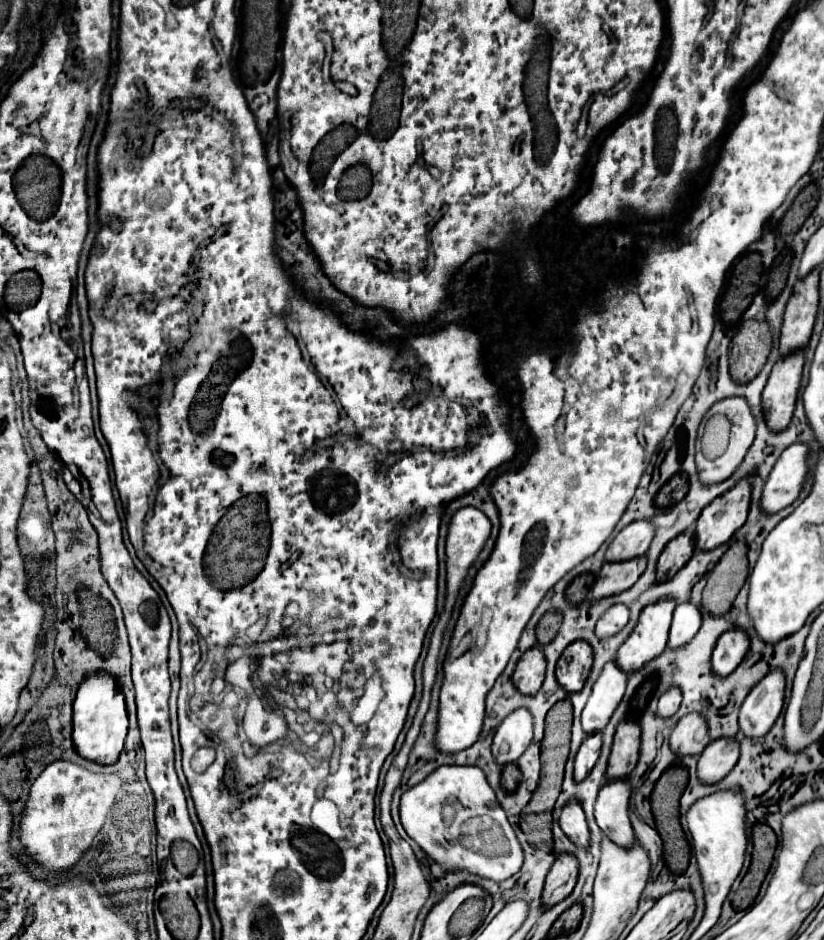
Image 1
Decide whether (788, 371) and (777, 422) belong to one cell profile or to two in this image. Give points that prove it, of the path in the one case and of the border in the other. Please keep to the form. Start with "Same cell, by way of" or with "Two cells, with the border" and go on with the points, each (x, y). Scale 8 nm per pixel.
Same cell, by way of (777, 397)

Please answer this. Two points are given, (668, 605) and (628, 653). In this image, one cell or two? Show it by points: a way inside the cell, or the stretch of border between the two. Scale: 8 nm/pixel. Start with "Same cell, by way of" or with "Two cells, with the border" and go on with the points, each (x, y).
Same cell, by way of (638, 645)

